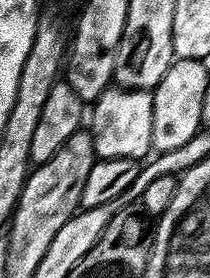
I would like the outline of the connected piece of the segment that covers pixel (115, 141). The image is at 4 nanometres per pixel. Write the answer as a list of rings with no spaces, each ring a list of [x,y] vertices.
[[[110,87],[92,102],[93,114],[88,114],[87,129],[93,135],[94,151],[101,159],[131,159],[140,162],[150,156],[153,94],[147,89]]]

